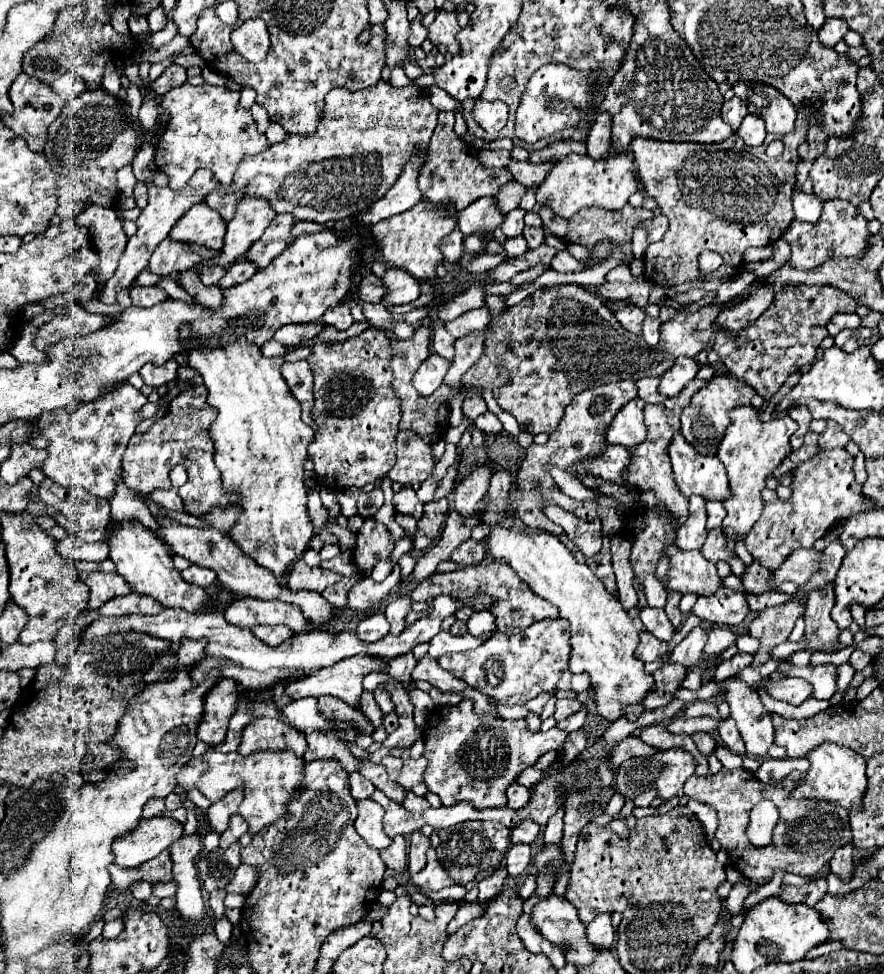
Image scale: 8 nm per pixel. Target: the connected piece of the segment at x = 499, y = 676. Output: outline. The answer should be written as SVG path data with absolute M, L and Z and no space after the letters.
M539 620L517 634L493 632L479 648L445 654L437 662L441 668L449 670L453 676L465 680L469 686L481 690L483 694L495 698L499 704L515 706L527 704L541 692L549 690L573 690L583 692L589 688L589 678L585 674L573 674L569 670L569 622Z

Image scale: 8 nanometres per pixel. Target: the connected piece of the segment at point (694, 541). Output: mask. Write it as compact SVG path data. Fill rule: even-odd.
M689 496L689 516L681 528L677 528L677 546L681 550L697 550L705 542L707 512L701 496Z

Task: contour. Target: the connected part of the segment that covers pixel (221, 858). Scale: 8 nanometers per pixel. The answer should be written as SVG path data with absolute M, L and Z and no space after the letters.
M233 844L227 850L213 850L213 852L203 850L197 856L197 868L205 890L211 892L215 888L225 888L239 864L241 864L239 844Z

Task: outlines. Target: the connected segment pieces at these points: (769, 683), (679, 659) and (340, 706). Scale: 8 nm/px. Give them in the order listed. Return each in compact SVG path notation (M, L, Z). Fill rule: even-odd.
M783 678L783 680L763 680L763 690L775 698L775 700L785 700L793 706L803 704L803 700L809 698L811 694L811 684L801 680L801 678Z
M695 626L695 628L687 634L687 638L681 640L681 642L673 648L673 652L669 654L667 662L677 662L677 664L681 664L681 666L685 666L685 668L689 670L689 668L693 668L693 666L701 660L701 656L703 656L703 646L705 646L705 644L707 644L707 634L705 634L705 630L703 630L701 626Z
M323 696L319 698L319 706L321 712L331 720L345 720L345 722L355 722L361 734L373 734L373 726L369 724L369 720L363 716L363 712L359 712L357 708L345 704L343 700L337 700L333 696Z

